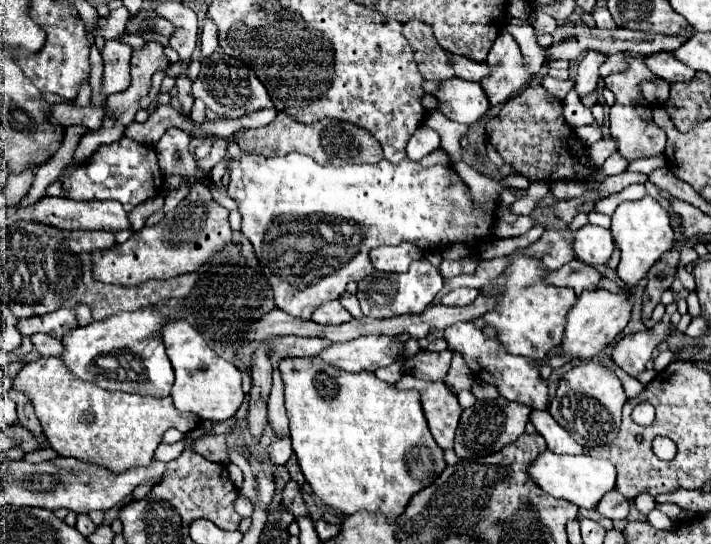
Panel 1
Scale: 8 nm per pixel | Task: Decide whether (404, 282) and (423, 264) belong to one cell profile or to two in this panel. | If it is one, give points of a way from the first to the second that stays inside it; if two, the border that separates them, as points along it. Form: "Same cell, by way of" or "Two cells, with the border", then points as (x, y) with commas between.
Same cell, by way of (413, 272)

